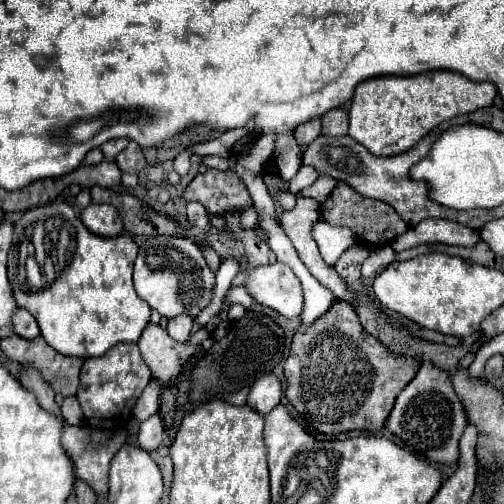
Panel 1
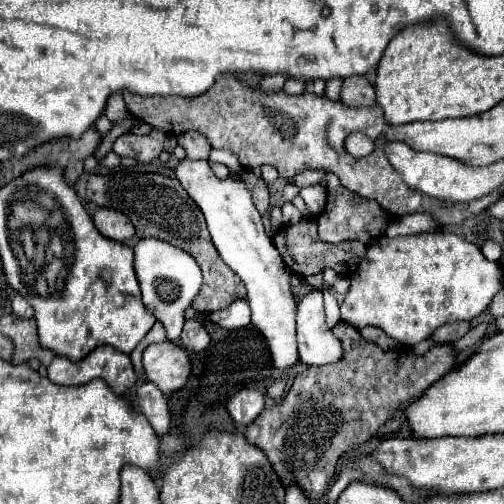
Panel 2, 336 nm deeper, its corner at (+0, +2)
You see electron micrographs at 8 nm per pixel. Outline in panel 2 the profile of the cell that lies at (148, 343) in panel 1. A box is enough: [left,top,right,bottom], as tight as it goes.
[144,341,190,395]

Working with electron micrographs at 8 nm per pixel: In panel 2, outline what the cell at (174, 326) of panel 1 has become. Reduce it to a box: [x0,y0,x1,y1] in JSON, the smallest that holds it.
[180,319,210,353]

